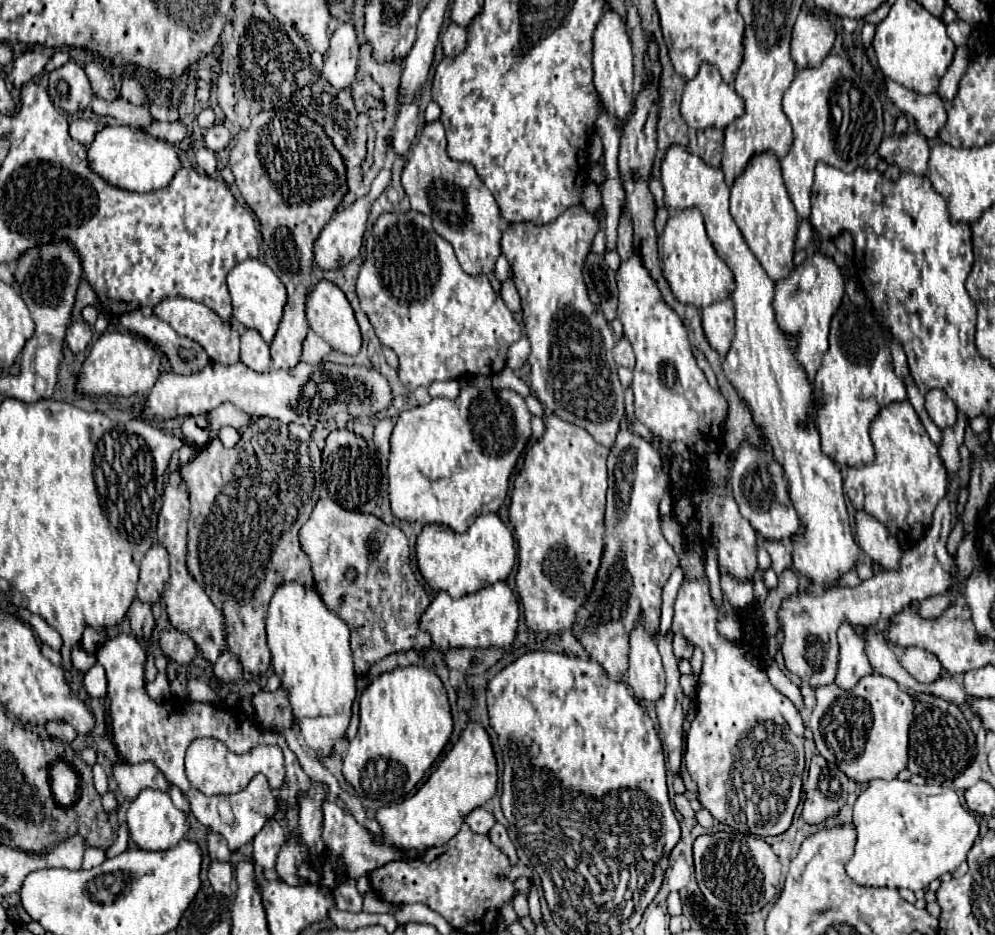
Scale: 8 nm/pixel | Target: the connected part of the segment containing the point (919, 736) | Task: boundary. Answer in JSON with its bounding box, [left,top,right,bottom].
[909,694,975,786]

